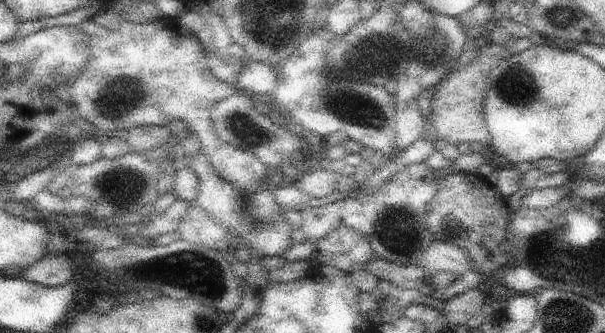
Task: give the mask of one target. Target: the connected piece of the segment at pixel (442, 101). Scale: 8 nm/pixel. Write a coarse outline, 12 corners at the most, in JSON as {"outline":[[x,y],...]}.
{"outline":[[489,42],[432,91],[441,140],[490,144],[483,116],[491,70],[511,56]]}

